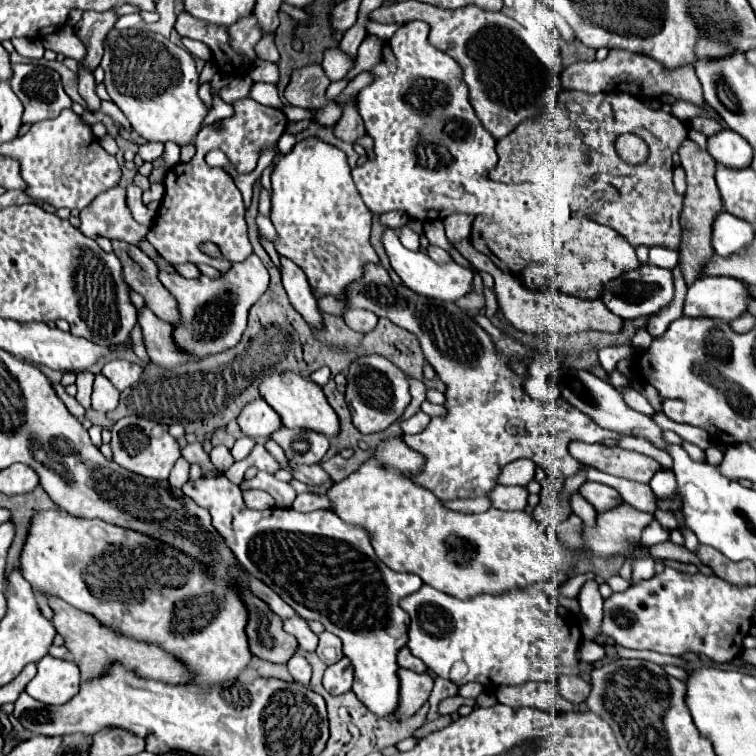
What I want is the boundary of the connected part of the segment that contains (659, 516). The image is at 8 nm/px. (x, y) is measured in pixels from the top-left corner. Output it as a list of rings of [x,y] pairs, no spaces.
[[[656,510],[654,512],[654,518],[660,522],[660,526],[664,526],[666,530],[672,530],[676,528],[676,518],[672,512],[664,512],[664,510]]]

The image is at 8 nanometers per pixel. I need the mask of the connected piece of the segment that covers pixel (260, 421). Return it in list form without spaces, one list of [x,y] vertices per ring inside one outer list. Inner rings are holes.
[[[254,400],[250,402],[238,416],[238,424],[242,432],[250,438],[270,438],[276,430],[280,430],[282,422],[274,408],[268,408],[268,402]]]

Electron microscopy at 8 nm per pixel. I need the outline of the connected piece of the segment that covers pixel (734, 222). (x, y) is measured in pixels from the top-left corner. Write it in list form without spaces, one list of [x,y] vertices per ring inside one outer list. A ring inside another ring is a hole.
[[[722,212],[720,218],[714,222],[714,232],[712,232],[712,248],[718,256],[728,258],[744,248],[748,248],[754,242],[754,226],[728,214]]]

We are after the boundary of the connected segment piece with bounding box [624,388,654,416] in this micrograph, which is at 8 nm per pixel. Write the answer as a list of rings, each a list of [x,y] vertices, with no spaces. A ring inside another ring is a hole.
[[[628,388],[628,390],[624,392],[624,402],[626,402],[630,408],[645,415],[651,416],[654,414],[654,408],[650,406],[650,402],[648,402],[640,392],[636,392],[634,388]]]

